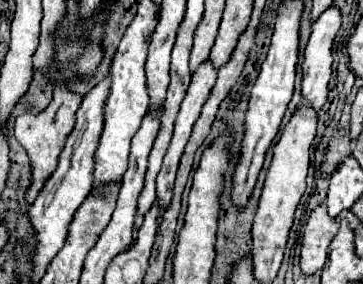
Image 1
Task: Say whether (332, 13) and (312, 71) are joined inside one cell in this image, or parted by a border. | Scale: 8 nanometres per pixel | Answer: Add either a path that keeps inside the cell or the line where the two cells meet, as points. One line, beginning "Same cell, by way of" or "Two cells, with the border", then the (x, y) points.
Same cell, by way of (317, 42)

